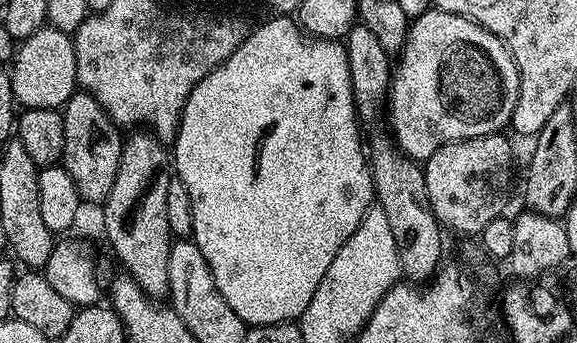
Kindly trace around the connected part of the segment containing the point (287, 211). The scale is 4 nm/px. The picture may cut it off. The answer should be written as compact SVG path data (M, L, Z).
M270 16L263 26L258 26L255 30L253 27L240 48L236 48L236 52L232 52L232 56L228 56L224 64L220 64L192 88L184 104L178 135L172 143L172 170L181 178L184 188L188 188L188 196L192 196L192 240L200 248L200 252L204 252L204 260L208 260L208 268L212 268L212 276L216 280L216 288L220 288L220 296L228 300L232 312L236 312L236 316L240 316L247 327L301 319L320 280L324 280L324 272L328 272L328 264L332 264L336 252L340 252L348 236L352 236L352 232L360 228L360 220L369 212L375 201L373 176L368 169L364 138L362 140L358 135L358 128L360 121L354 109L345 45L332 38L316 38L313 34L306 33L290 16Z

